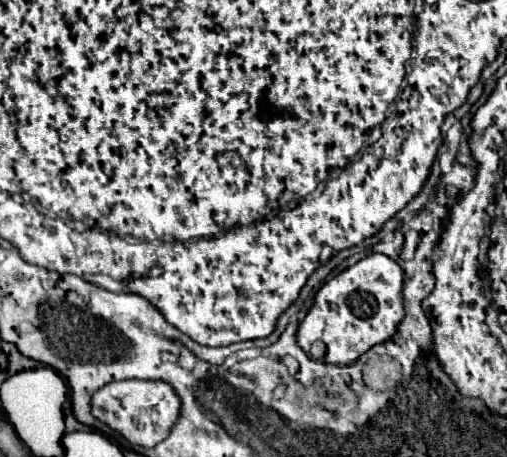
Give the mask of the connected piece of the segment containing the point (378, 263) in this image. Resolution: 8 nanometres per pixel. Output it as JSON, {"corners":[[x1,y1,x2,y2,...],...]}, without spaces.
{"corners":[[371,253,319,289,311,311,299,325,297,343,309,353,315,341,323,341,327,345,325,361,345,367,353,365,371,347,391,339,403,317,403,269,391,257]]}

